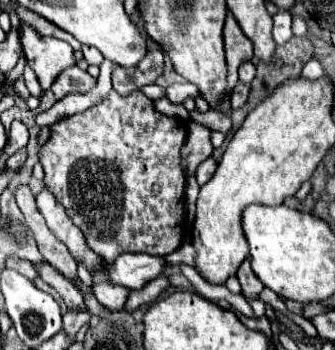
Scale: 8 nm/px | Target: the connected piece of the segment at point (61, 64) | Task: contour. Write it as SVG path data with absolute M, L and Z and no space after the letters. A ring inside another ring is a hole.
M23 26L23 50L27 64L37 74L43 90L49 90L55 78L69 66L75 64L73 48L57 38L45 38L31 26Z

